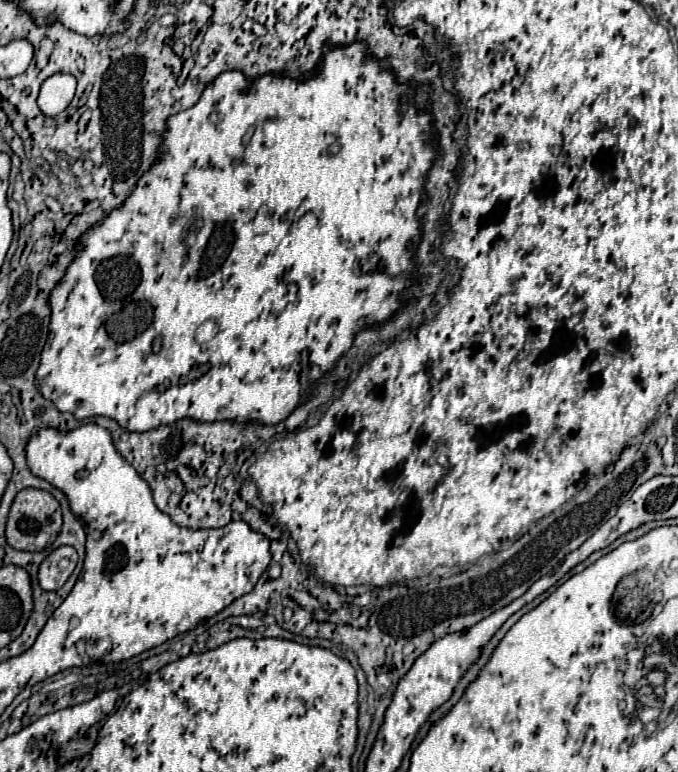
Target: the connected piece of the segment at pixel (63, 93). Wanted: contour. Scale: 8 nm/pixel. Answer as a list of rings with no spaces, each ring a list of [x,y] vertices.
[[[53,74],[43,80],[43,90],[39,96],[39,110],[45,116],[61,114],[69,102],[73,100],[77,86],[76,78],[72,75]]]

